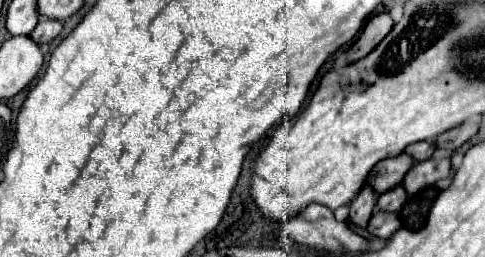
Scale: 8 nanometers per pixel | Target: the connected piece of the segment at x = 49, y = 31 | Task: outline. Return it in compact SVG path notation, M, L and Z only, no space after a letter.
M42 20L30 34L30 38L38 44L44 44L44 42L52 42L60 32L62 32L64 24L58 22L58 20Z

